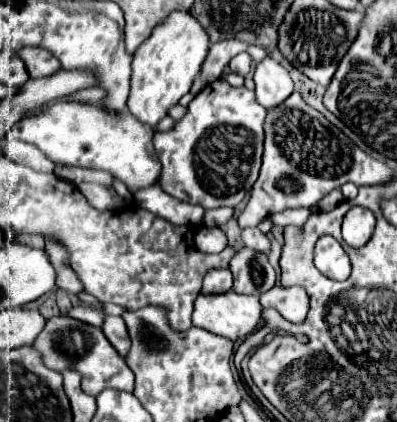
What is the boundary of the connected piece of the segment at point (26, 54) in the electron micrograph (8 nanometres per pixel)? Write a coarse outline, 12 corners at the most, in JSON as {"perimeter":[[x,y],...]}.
{"perimeter":[[23,48],[19,56],[31,78],[45,78],[61,62],[43,48]]}

